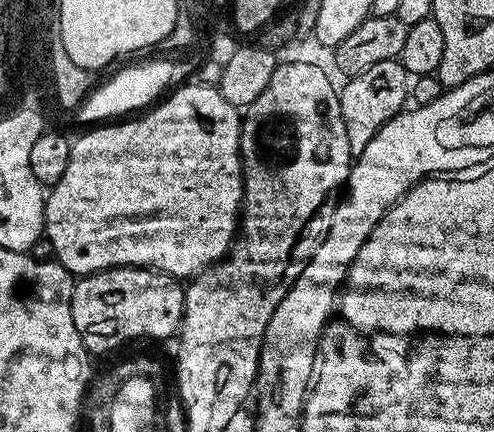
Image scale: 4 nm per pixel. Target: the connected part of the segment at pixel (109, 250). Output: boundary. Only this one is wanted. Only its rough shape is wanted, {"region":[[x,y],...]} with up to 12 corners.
{"region":[[176,90],[70,147],[70,274],[190,279],[230,252],[243,114]]}

